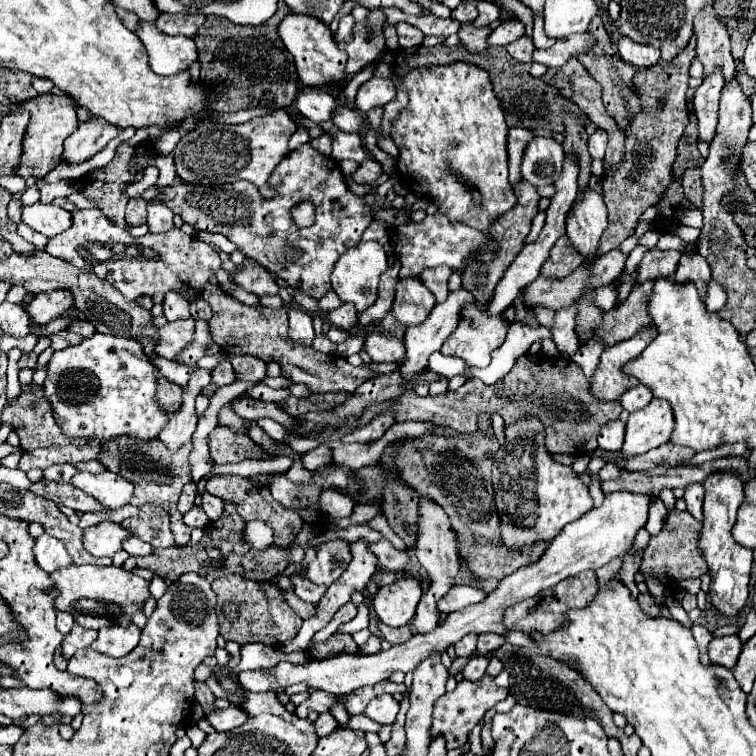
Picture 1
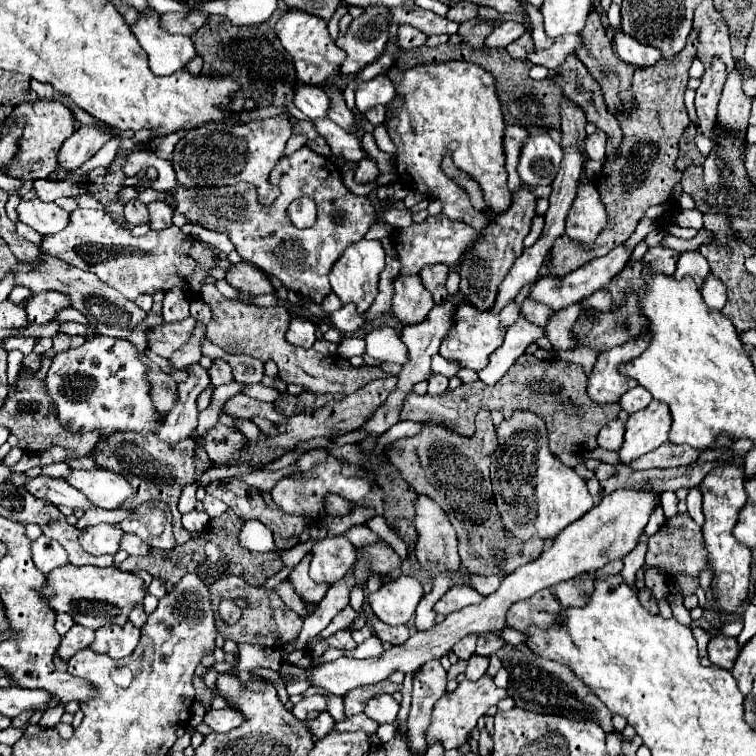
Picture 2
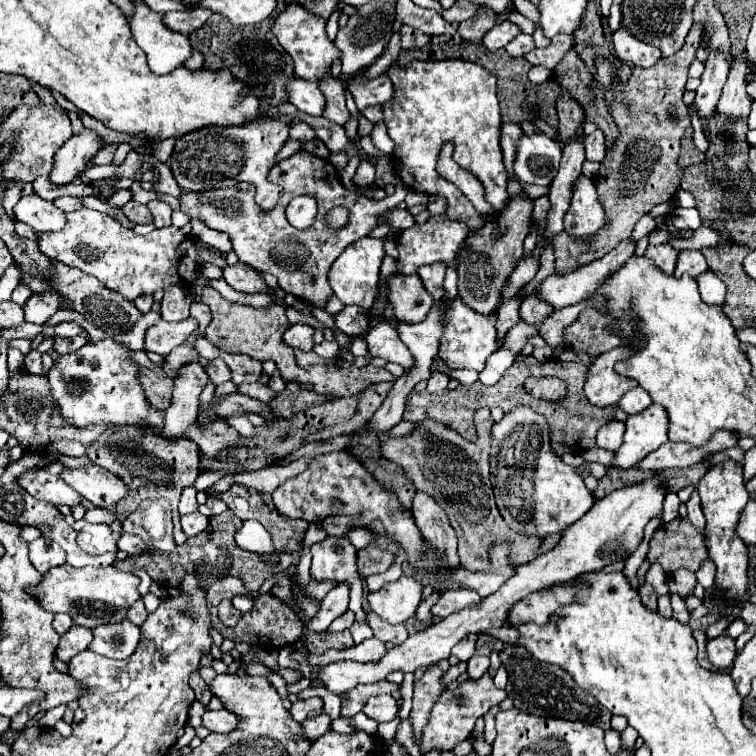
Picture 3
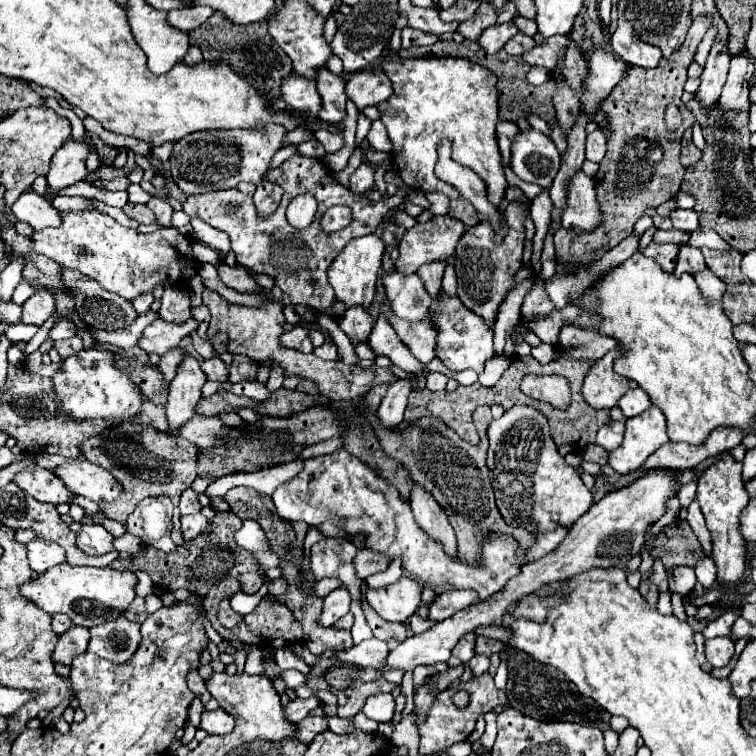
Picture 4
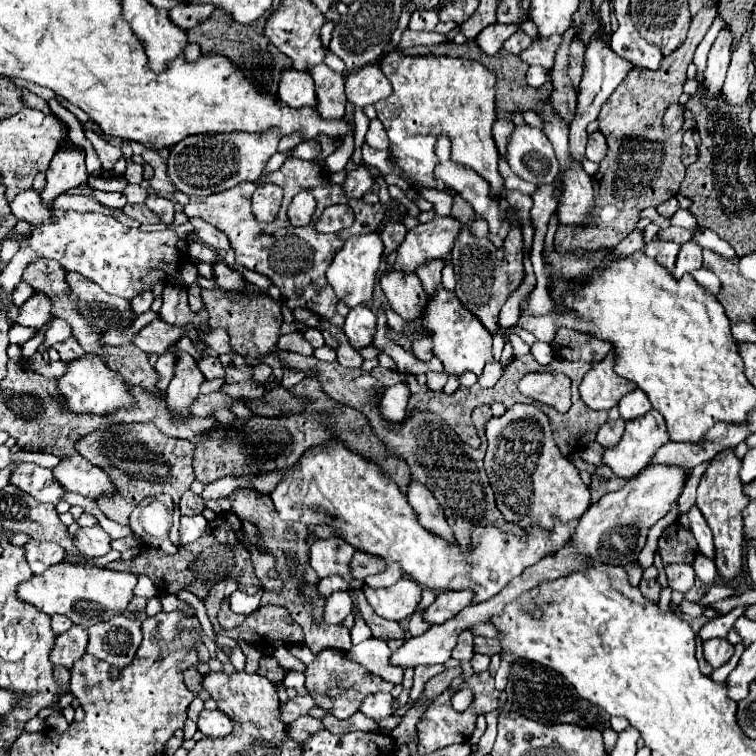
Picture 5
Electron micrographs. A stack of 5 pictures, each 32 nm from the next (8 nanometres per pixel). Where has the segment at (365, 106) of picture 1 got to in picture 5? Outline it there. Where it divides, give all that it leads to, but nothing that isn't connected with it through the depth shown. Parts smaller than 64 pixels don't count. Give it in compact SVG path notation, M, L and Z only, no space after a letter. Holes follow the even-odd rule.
M370 64L346 76L346 98L348 102L358 104L360 108L388 98L390 94L392 86L376 64Z

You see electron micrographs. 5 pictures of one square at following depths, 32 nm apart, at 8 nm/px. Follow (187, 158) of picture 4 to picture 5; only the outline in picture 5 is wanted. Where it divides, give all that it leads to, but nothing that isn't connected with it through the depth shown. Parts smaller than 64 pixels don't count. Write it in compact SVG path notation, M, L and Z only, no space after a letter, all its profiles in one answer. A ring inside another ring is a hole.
M270 130L264 134L200 134L188 136L176 146L170 148L168 156L168 178L174 188L196 198L204 198L228 188L234 188L240 182L256 182L270 160L270 156L278 148L278 130ZM262 186L252 194L252 214L258 222L272 222L282 204L282 190L276 186Z

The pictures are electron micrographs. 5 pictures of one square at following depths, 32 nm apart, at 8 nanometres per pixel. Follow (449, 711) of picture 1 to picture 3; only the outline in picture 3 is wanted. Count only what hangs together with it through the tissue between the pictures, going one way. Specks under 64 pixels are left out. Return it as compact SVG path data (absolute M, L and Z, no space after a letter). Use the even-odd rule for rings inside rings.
M484 674L478 680L466 680L456 690L444 690L440 694L440 698L436 700L432 712L430 712L432 716L430 716L428 724L422 728L420 752L426 754L432 748L444 752L444 750L450 750L454 744L470 738L476 720L480 716L484 716L492 706L498 706L504 698L506 698L506 691L503 689L498 690L488 674ZM458 696L462 696L462 702L458 702Z

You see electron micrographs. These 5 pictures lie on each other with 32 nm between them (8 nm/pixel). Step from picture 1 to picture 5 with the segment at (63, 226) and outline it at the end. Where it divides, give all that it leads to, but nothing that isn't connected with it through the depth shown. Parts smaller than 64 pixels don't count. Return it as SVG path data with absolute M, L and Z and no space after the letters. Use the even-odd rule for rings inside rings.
M28 188L20 194L16 194L14 200L8 202L12 214L18 220L26 220L30 224L48 224L52 220L50 208L46 208L34 188Z

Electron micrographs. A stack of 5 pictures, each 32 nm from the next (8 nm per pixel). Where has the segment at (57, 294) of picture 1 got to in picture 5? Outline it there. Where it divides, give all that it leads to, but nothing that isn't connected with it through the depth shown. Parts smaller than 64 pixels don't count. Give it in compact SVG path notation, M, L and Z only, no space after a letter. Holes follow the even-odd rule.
M32 294L20 306L20 314L18 314L16 322L20 326L30 326L30 328L40 330L50 318L52 318L52 314L50 314L50 298L46 298L44 294Z

